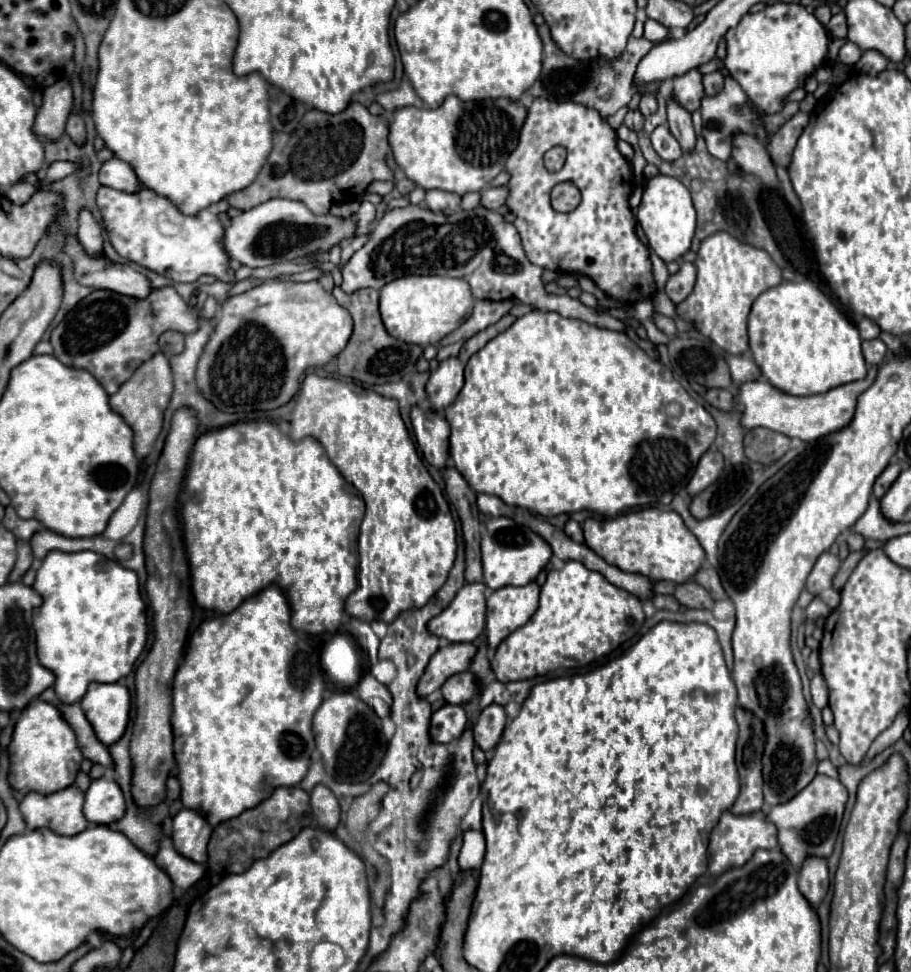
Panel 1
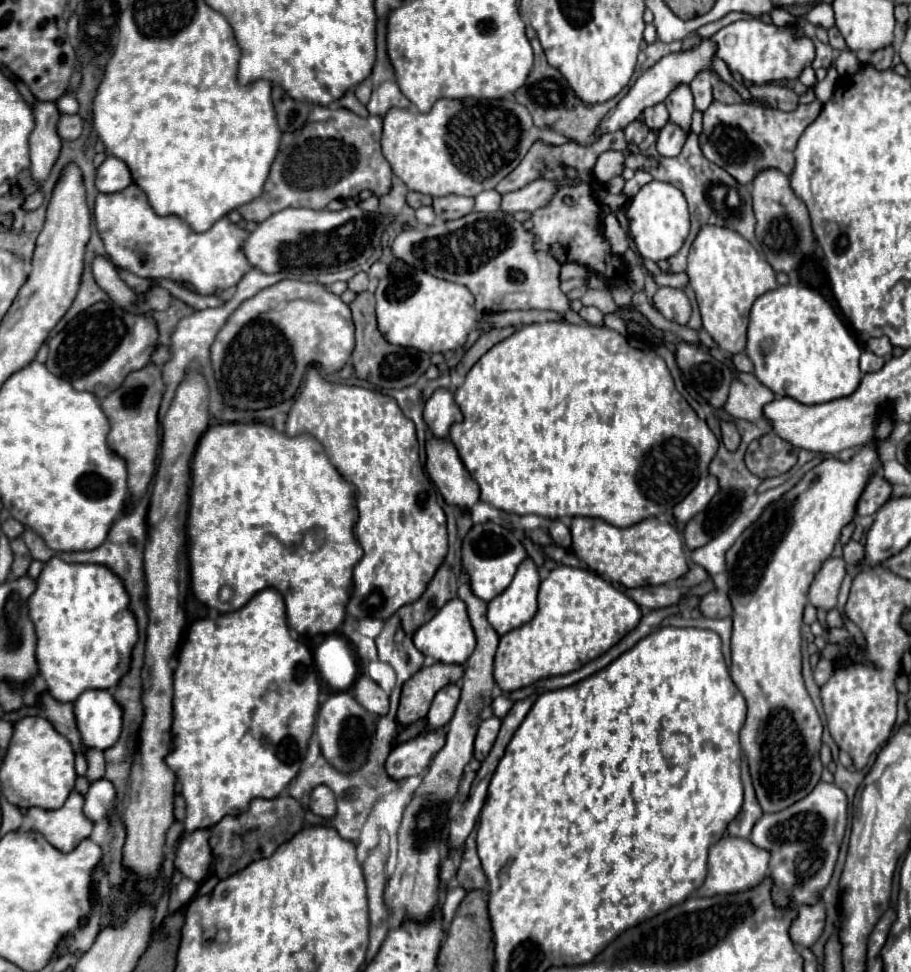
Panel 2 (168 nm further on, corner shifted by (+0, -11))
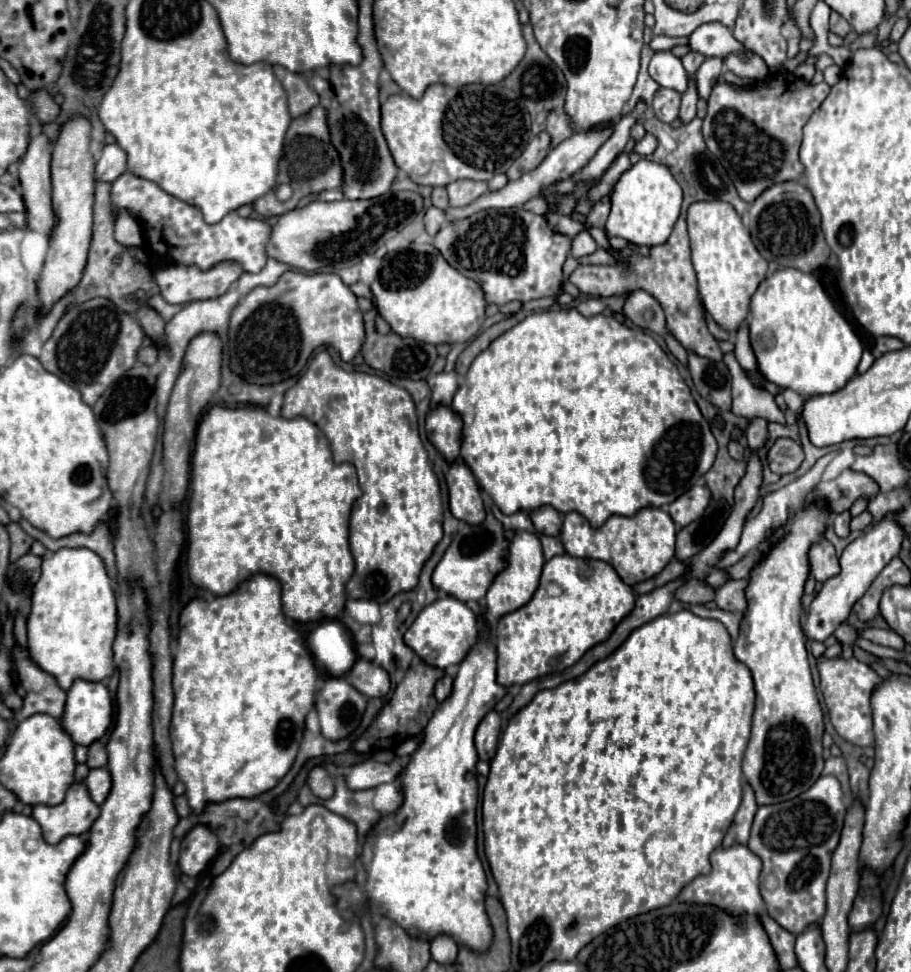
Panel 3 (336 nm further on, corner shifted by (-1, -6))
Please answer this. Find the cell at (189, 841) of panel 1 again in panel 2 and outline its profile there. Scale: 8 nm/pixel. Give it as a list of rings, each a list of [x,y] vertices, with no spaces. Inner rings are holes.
[[[195,830],[193,834],[185,834],[175,856],[175,868],[189,880],[201,882],[207,876],[211,864],[211,846],[209,846],[209,830]]]

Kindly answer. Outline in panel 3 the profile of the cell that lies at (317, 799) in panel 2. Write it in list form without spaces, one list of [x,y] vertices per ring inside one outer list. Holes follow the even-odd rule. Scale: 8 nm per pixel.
[[[314,767],[310,771],[310,775],[308,775],[308,787],[322,801],[326,801],[326,799],[330,799],[334,795],[334,781],[332,781],[332,777],[322,767]]]

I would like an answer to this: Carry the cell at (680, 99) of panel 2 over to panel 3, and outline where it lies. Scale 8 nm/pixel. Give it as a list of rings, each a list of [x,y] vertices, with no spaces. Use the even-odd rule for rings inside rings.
[[[658,51],[650,61],[650,75],[656,83],[666,89],[672,89],[680,95],[686,93],[690,75],[682,67],[682,61],[674,57],[670,51]]]

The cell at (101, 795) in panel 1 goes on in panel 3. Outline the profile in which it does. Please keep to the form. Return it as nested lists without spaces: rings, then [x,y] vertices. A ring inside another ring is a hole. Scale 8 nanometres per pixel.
[[[102,767],[102,769],[92,769],[90,775],[86,777],[84,785],[88,787],[92,801],[94,801],[96,805],[102,805],[104,799],[108,797],[108,793],[110,793],[110,787],[112,787],[110,771],[108,771],[106,767]]]

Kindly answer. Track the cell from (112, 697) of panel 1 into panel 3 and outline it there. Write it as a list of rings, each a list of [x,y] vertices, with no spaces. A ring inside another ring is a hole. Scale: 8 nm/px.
[[[76,679],[68,689],[62,725],[78,745],[88,747],[102,739],[112,725],[112,699],[106,685]]]

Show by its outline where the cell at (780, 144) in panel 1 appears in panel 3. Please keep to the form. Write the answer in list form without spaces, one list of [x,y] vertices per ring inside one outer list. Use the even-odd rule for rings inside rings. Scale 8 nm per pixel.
[[[782,73],[772,83],[758,83],[744,91],[734,91],[728,83],[714,85],[702,135],[706,147],[718,161],[722,161],[744,201],[754,201],[754,197],[778,181],[802,177],[804,171],[800,169],[802,163],[798,159],[802,127],[828,93],[828,83],[808,85],[792,73]]]

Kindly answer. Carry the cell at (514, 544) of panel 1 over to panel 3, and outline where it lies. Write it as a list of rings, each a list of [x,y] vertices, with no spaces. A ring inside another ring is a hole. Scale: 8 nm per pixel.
[[[488,513],[484,523],[480,525],[464,525],[454,535],[442,561],[432,573],[434,587],[440,591],[446,591],[452,597],[458,597],[464,603],[482,601],[486,597],[488,587],[496,579],[496,575],[506,569],[508,549],[510,549],[510,541],[504,537],[504,527],[492,513]]]

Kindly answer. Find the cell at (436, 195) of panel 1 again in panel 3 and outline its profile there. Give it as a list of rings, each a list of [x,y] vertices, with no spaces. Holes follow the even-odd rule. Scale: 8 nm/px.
[[[454,181],[446,187],[450,207],[466,207],[476,201],[480,195],[488,191],[486,183],[482,181]]]

